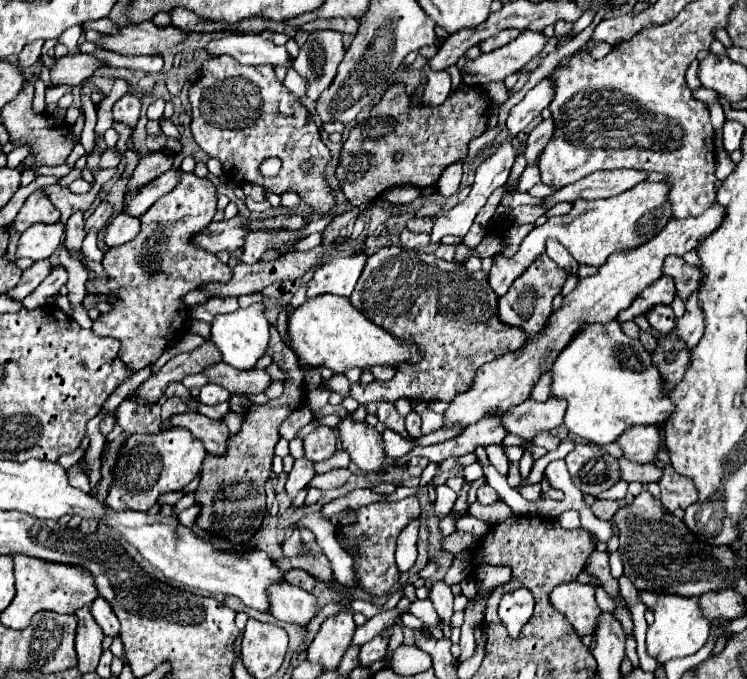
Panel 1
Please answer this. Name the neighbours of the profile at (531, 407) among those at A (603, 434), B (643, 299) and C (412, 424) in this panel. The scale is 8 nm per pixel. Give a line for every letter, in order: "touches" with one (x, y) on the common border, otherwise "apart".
A: touches (566, 405)
B: apart
C: apart

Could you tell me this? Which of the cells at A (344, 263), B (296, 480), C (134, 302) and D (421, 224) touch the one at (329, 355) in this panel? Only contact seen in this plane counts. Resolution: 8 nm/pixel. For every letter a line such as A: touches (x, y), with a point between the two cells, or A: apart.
A: touches (328, 293)
B: apart
C: apart
D: apart

